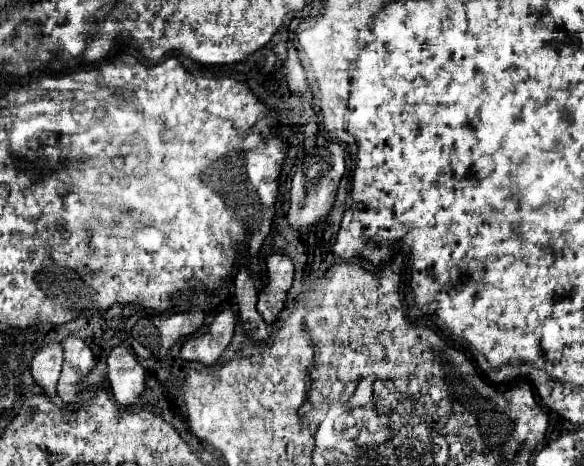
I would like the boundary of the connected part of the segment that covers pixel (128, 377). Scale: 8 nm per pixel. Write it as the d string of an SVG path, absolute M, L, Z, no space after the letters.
M116 346L108 356L108 380L114 398L122 406L132 406L146 390L144 368L124 346Z

